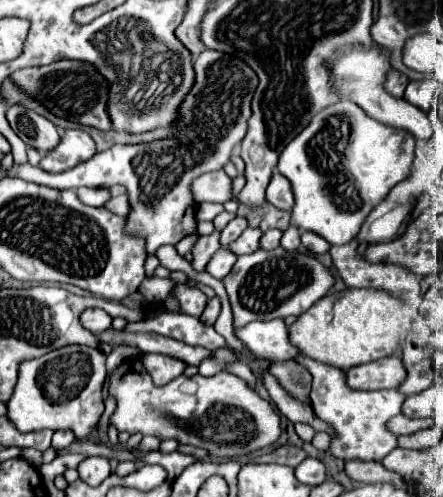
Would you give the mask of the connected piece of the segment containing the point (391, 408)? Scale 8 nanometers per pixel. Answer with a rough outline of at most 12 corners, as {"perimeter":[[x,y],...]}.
{"perimeter":[[299,355],[312,373],[316,417],[334,431],[330,453],[382,461],[398,435],[398,389],[356,391],[346,371]]}

